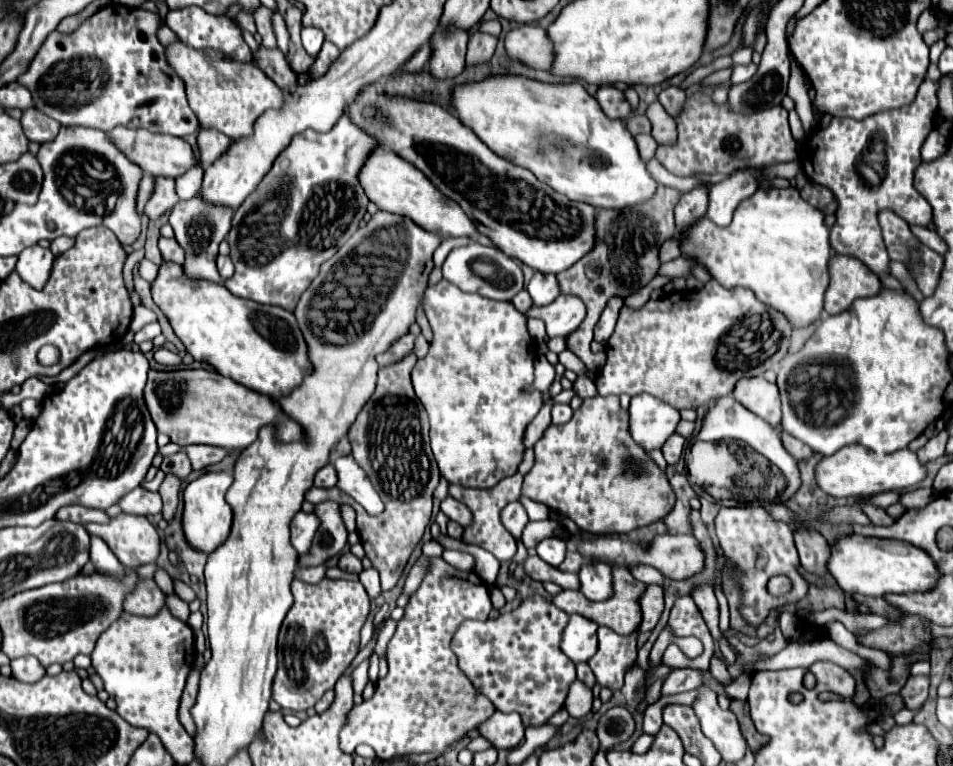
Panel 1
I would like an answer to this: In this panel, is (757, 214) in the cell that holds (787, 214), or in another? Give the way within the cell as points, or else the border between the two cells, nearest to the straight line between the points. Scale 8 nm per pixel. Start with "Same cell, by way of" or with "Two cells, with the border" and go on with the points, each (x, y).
Same cell, by way of (773, 219)

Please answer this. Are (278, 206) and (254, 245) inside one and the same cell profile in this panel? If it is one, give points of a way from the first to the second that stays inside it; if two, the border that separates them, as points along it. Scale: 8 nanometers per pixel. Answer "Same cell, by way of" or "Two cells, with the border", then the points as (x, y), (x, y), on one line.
Same cell, by way of (272, 229)

